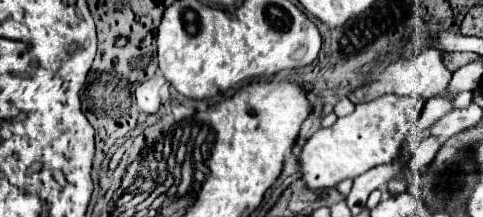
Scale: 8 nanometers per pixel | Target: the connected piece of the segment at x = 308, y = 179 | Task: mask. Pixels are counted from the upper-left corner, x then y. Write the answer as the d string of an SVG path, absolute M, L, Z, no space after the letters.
M382 95L374 101L356 105L352 115L338 119L328 129L318 129L306 141L302 153L298 155L298 173L302 183L312 191L330 189L336 187L340 181L354 179L376 165L394 163L402 153L402 143L410 125L416 123L422 109L424 99L400 95Z

